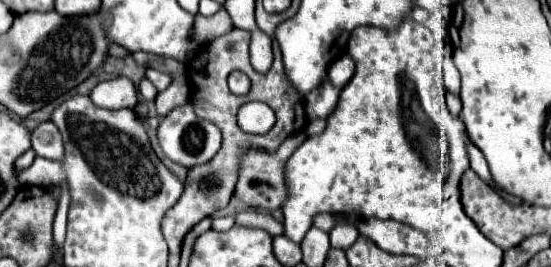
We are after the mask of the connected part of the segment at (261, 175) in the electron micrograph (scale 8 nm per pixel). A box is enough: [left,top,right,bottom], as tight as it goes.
[235,131,306,209]

